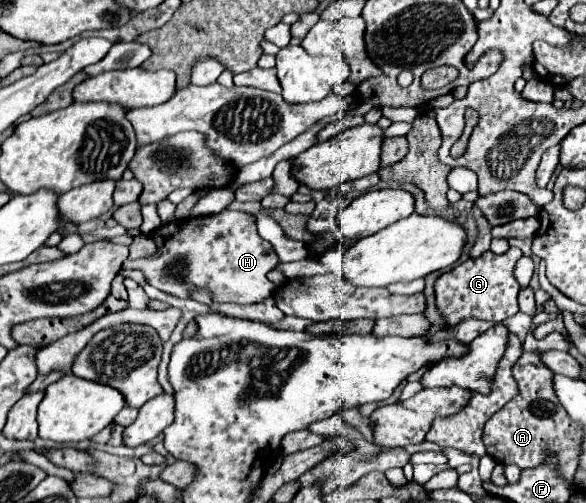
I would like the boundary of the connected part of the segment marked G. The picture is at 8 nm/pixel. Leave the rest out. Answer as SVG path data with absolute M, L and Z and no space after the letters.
M511 247L505 255L495 255L487 251L479 259L467 259L465 263L443 273L435 283L437 307L445 317L445 327L455 327L467 317L477 317L485 321L503 321L519 311L517 293L519 283L513 275L513 267L523 253Z

